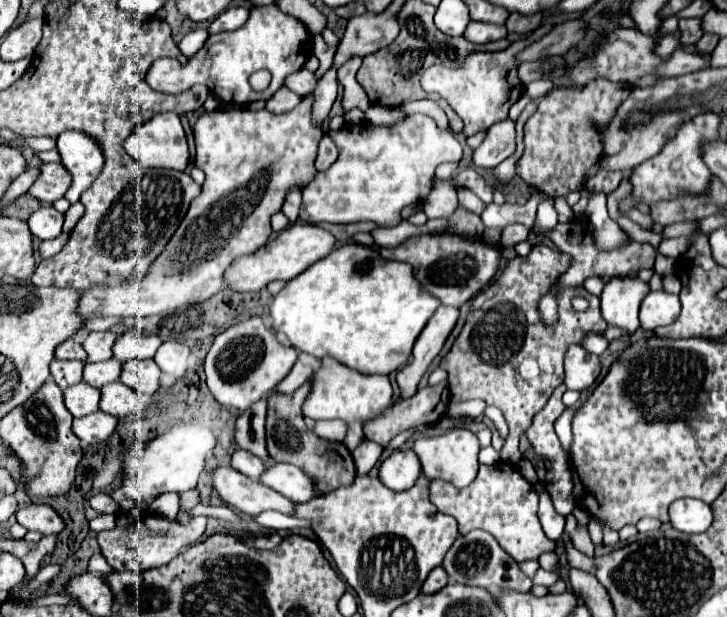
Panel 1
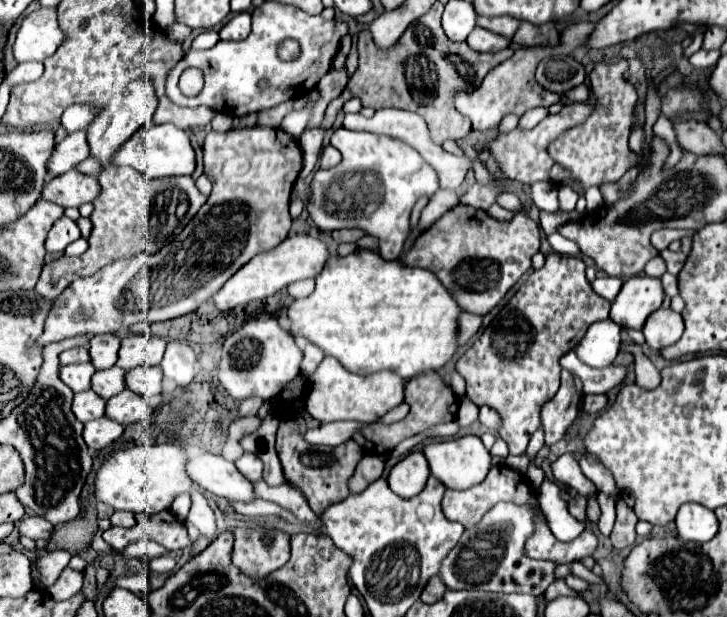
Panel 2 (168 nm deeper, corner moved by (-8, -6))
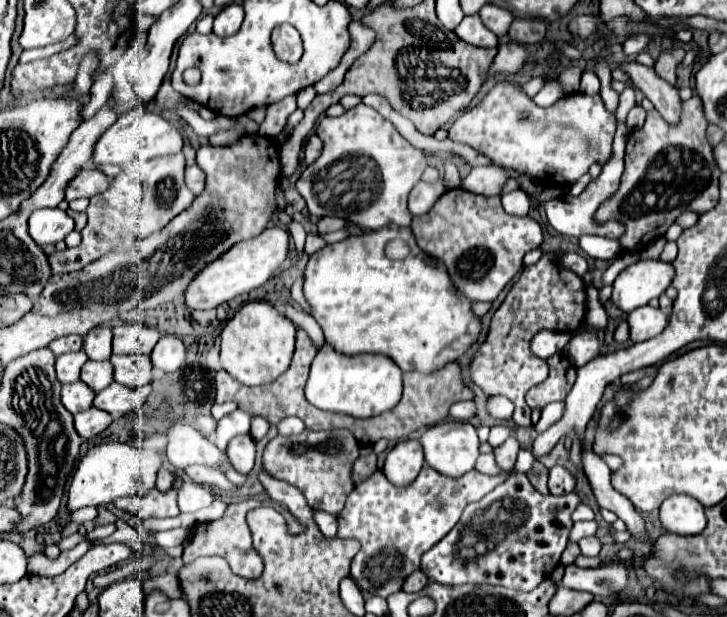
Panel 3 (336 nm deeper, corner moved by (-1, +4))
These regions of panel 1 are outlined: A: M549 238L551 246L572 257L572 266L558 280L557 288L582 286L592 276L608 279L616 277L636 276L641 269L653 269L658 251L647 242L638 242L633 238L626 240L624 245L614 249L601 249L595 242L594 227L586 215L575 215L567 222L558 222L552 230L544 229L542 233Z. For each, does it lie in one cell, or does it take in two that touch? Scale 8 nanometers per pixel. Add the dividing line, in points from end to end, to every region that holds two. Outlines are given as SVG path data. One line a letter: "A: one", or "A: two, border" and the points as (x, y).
A: one

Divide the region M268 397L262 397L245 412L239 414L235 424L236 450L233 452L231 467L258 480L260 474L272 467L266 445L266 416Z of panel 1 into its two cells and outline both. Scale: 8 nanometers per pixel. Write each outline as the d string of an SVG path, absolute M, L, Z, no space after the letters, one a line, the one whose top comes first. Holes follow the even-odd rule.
M262 397L253 403L245 412L239 414L235 424L236 448L248 450L258 456L268 468L273 461L269 456L266 445L266 416L268 411L268 397Z
M236 448L233 452L231 467L253 480L258 480L260 474L269 469L263 465L258 456L254 456L248 450L241 450L240 448Z

